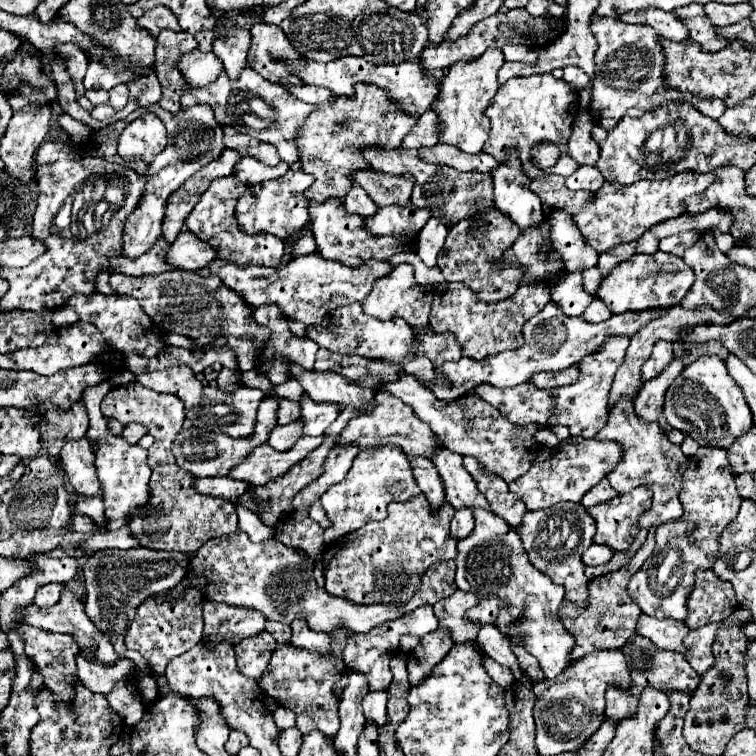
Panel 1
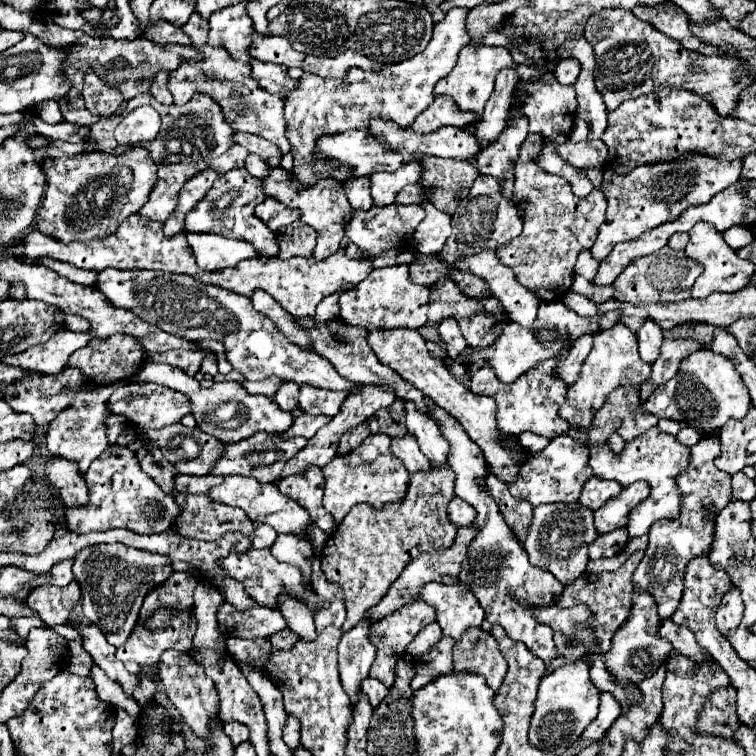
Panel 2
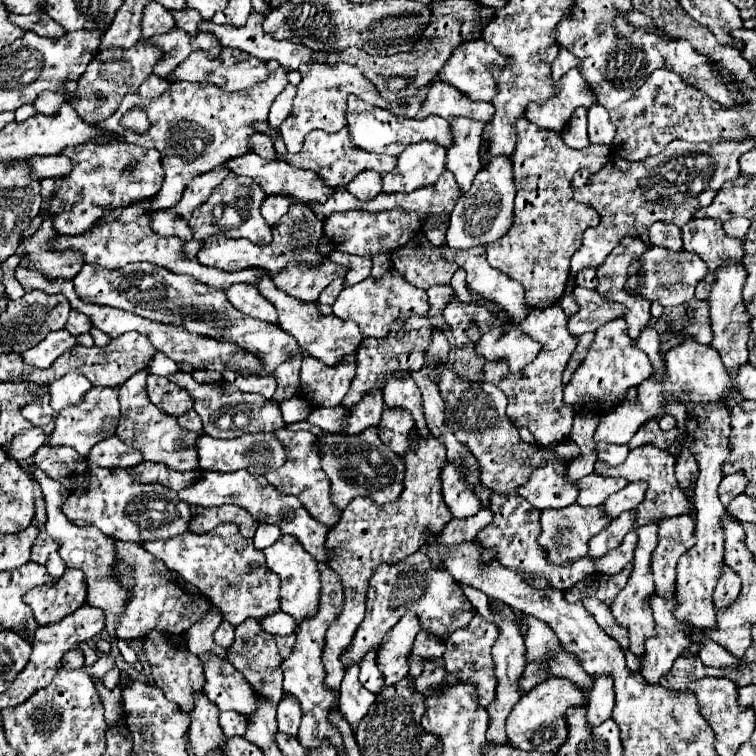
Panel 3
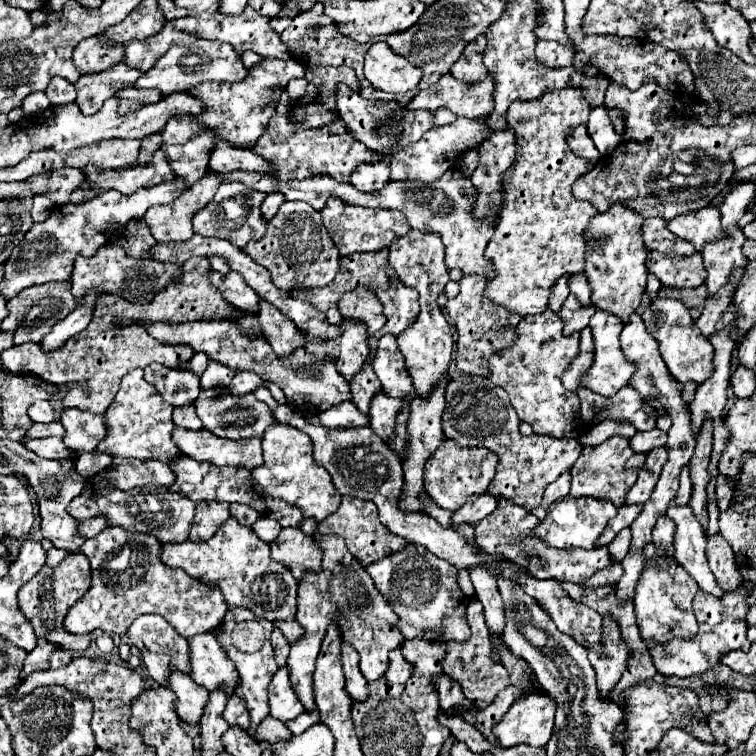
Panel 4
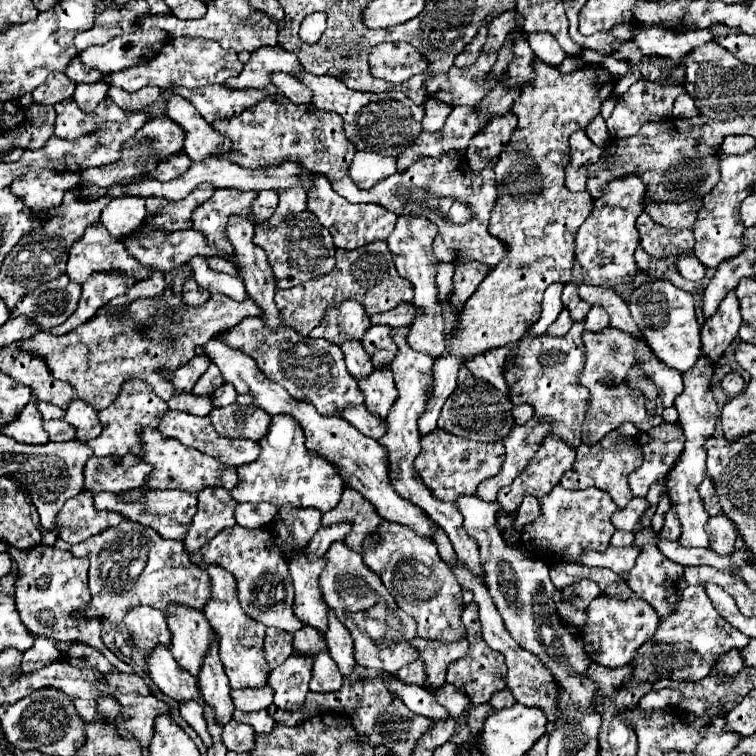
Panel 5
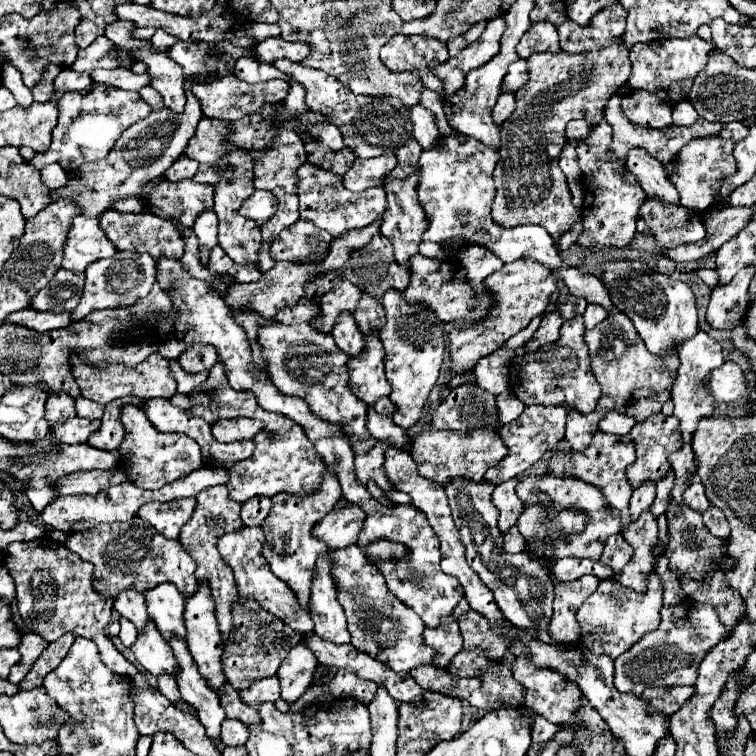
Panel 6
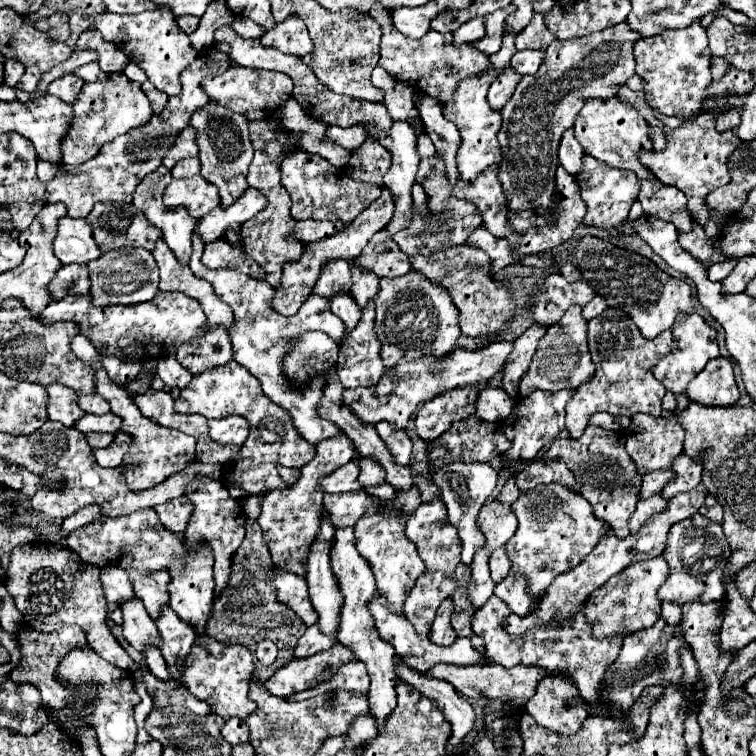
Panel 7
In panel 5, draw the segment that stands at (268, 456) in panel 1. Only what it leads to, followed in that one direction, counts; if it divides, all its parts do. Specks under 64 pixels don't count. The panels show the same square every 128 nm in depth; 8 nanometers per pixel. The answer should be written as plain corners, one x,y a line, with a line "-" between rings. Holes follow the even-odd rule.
166,410
160,418
158,432
162,432
168,438
178,438
182,444
196,448
196,450
220,460
224,466
242,466
242,464
256,460
260,454
260,446
254,440
232,440
232,438
224,438
224,436
216,434
208,416
200,418
200,416
192,416
192,414
178,412
178,410

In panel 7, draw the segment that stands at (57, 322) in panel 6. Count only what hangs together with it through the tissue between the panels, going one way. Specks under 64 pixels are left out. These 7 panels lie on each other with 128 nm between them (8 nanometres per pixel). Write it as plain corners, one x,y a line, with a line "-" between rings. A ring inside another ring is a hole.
158,292
152,300
132,306
94,306
90,294
66,296
50,302
38,316
42,320
72,320
80,324
82,334
92,340
102,356
132,356
140,362
160,360
164,354
176,354
176,348
208,330
200,302
180,292

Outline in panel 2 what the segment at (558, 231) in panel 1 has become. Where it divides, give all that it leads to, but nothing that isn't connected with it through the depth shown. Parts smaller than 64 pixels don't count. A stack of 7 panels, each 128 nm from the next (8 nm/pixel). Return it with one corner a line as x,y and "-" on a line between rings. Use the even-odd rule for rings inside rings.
588,250
580,252
574,272
576,272
576,274
580,274
580,276
584,276
588,282
592,282
592,280
594,280
594,276
596,276
596,270
598,270
598,262
596,262
596,260
592,260
590,252
588,252

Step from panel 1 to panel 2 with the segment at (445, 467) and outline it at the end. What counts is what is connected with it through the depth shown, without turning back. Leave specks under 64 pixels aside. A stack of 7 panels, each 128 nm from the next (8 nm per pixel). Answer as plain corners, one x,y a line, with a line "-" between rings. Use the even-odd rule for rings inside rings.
404,400
404,410
406,410
406,426
416,436
420,450
428,456
428,460
436,466
446,462
448,442
440,436
436,422
428,414
420,412
416,404
410,400

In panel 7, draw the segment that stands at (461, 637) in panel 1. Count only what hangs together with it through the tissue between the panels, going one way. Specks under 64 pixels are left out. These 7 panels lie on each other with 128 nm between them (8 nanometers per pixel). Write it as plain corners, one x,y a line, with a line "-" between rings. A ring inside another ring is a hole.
196,232
192,235
192,254
190,258
190,268
192,272
196,272
200,278
206,278
216,294
232,308
234,312
234,326
230,330
232,336
232,346
234,346
234,360
238,364
242,364
244,368
248,368
248,372
252,376
256,376
262,384
262,392
276,404
280,404
284,410
288,410
292,416
300,416
294,418
296,428
300,430
300,434
316,444
318,440
324,440
328,436
334,436
336,432
340,432
336,428
336,424
324,420
318,414
318,404
324,392
324,386
330,378
330,370
324,370
312,378
308,378
308,382
304,382
302,386
294,388
290,386
288,376
282,370
282,362
288,356
288,352
292,352
294,342
298,340
298,336
302,336
308,330
320,330
326,332
334,342
340,342
342,336
346,334
346,326
342,320
338,320
338,316
334,316
328,308
328,300
316,294
310,294
306,298
306,302
302,304
302,308
298,310
298,314
294,316
280,316
274,308
272,308
272,300
274,300
274,288
266,282
266,280
256,280
240,270
210,270
204,268
201,264
202,250
204,250
204,241
-
440,496
432,498
426,504
420,504
420,508
408,516
406,520
406,536
416,544
420,558
426,564
424,576
414,584
412,590
408,590
408,596
404,600
404,614
412,622
418,634
428,634
430,624
436,616
436,610
444,598
450,598
456,584
452,580
456,566
460,564
460,552
462,552
462,542
458,536
458,528
448,522
448,512

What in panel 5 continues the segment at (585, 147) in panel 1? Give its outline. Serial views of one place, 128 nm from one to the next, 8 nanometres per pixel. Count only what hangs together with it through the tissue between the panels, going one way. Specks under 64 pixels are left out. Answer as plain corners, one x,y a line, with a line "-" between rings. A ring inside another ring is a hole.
534,60
532,68
534,80
522,86
522,94
512,104
512,112
518,116
518,126
512,132
508,146
504,148
500,160
494,166
498,198
490,214
490,234
504,240
504,244
508,246
508,256
490,270
490,274
484,278
478,290
466,300
452,328
452,336
448,342
450,352
448,356
440,356
434,364
434,388
428,400
428,408
424,410
424,416
420,416
420,434
432,432
432,428
436,428
440,410
446,398
456,388
460,366
464,366
466,360
480,356
488,350
502,348
510,342
518,342
524,336
524,332
540,318
540,302
546,288
554,282
570,280
574,264
574,234
592,210
592,198
588,194
572,194
564,186
564,168
568,164
568,136
576,130
586,128
586,124
590,124
600,114
602,102
612,96
612,90
618,80
604,66
596,64
582,66
570,74
562,74
558,66
544,64
542,60

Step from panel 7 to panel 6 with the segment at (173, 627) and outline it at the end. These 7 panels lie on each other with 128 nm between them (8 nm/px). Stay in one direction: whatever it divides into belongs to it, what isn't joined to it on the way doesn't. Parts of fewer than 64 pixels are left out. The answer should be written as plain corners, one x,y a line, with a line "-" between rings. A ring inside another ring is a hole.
174,634
168,640
168,644
170,644
170,648
176,656
176,662
178,662
178,670
176,670
174,676
176,676
182,700
198,710
198,720
206,728
208,736
216,738
218,748
222,748
222,744
220,744
220,724
226,716
224,716
224,710
218,702
218,694
200,676
200,672
196,668
196,662
194,662
192,654
188,652
186,640

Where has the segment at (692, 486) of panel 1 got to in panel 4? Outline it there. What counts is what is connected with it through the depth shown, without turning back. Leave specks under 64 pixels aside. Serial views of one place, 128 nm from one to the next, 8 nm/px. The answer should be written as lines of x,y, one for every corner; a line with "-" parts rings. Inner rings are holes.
666,516
658,518
658,522
652,530
652,540
656,540
656,544
668,544
668,548
672,548
672,536
674,536
672,520
668,520

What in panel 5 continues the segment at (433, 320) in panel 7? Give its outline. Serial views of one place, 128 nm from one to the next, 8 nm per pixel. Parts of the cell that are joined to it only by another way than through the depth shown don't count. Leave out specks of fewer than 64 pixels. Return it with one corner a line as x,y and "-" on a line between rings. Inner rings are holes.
402,326
402,328
392,328
392,340
398,346
398,352
390,364
392,374
394,374
394,382
398,388
398,400
394,402
390,414
388,414
388,432
380,438
380,444
388,450
388,476
390,476
390,486
406,500
414,502
416,506
420,506
440,528
444,528
444,532
448,534
448,538
452,540
452,546
456,550
456,554
468,564
468,568
472,568
472,572
476,572
476,576
480,576
480,560
476,560
476,544
472,544
472,540
468,540
464,528
462,528
462,518
460,512
456,512
456,506
452,502
442,502
438,498
432,496
432,492
428,490
428,486
424,486
422,480
418,480
418,474
414,470
414,456
420,452
420,432
418,432
418,418
422,416
426,404
428,404
428,396
432,390
432,366
434,366
434,358
422,352
416,352
406,336
410,332
410,326

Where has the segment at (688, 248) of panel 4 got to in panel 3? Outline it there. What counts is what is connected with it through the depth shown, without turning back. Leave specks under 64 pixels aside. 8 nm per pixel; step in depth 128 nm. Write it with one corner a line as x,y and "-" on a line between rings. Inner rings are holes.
654,222
648,230
648,242
652,246
660,246
666,250
682,250
682,240
680,240
680,228
670,224
670,222

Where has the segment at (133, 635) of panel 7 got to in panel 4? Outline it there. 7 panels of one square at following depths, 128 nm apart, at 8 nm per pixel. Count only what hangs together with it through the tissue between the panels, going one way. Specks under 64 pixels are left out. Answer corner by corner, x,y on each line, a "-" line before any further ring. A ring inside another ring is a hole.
178,670
170,672
168,688
176,694
176,714
188,724
198,724
200,712
208,702
208,690

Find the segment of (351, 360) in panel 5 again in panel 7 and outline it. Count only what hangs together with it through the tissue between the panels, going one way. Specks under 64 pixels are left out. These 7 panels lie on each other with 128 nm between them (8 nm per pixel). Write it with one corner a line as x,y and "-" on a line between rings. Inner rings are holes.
338,292
330,298
330,310
332,314
340,316
340,320
346,324
346,334
354,328
356,320
360,320
360,308
352,294
348,292

